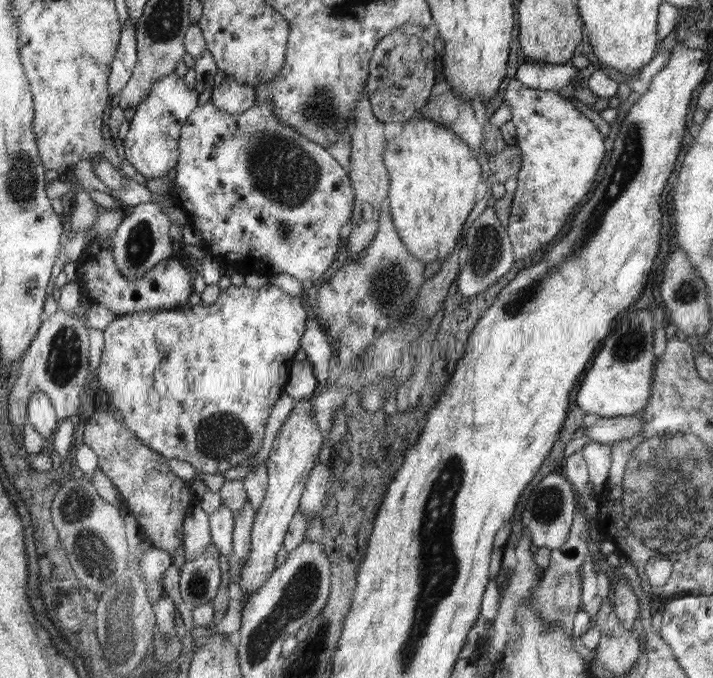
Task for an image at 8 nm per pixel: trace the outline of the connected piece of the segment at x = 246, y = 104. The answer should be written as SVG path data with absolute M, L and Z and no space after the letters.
M226 75L220 86L212 88L211 103L226 114L242 114L255 104L255 88L256 85L242 85Z

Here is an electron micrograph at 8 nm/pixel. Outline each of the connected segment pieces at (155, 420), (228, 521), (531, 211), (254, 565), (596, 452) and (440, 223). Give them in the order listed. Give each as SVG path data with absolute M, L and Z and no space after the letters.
M269 283L258 290L246 285L230 285L229 288L220 293L218 300L210 305L200 302L192 307L184 306L174 309L117 315L109 324L109 327L103 331L104 348L101 354L100 366L98 366L96 376L92 381L95 387L95 396L98 400L97 405L100 408L114 410L118 414L118 418L122 418L129 429L142 442L150 445L157 453L167 459L189 462L199 472L222 474L230 467L234 468L240 462L249 460L256 450L262 448L262 436L264 436L266 420L270 416L272 406L282 396L278 392L282 392L282 386L286 384L286 378L289 378L288 368L290 368L290 364L294 360L296 350L300 350L301 338L306 328L307 318L308 312L306 312L306 308L304 308L304 304L302 304L299 297L286 294L281 287Z
M220 504L209 515L209 529L216 554L230 556L233 552L233 524L235 512Z
M518 79L510 81L506 86L504 93L504 103L508 104L512 110L512 122L515 124L516 128L516 146L521 150L522 153L522 163L521 169L515 174L517 178L517 189L512 200L512 205L510 206L509 215L509 231L511 238L513 239L513 245L516 257L518 259L527 259L530 255L537 256L544 244L550 244L558 238L558 234L566 228L566 224L570 222L570 216L574 214L576 206L582 204L586 200L586 194L590 192L592 184L594 184L594 178L598 176L598 170L600 170L600 164L604 162L606 158L606 146L604 146L604 136L596 130L596 125L594 122L590 122L586 116L578 108L574 108L574 104L570 104L568 100L564 100L563 96L558 96L558 91L554 90L538 90L534 88L528 88L524 86Z
M310 398L294 401L291 415L288 416L277 432L273 441L272 451L269 452L269 457L265 462L267 466L268 489L262 501L262 507L255 512L255 519L251 530L250 554L247 560L245 560L245 564L241 568L238 577L238 583L242 592L248 594L245 602L249 599L250 595L253 595L256 590L269 580L270 574L273 573L272 570L276 566L276 554L282 548L282 540L286 536L288 524L294 518L294 514L298 512L298 506L301 506L300 496L304 494L305 488L309 483L311 470L315 468L315 464L319 460L318 454L320 454L320 448L323 448L324 438L322 438L323 432L317 425L311 408L313 408L313 400Z
M587 442L581 448L582 456L588 465L590 483L594 484L595 495L600 495L608 479L611 463L611 445Z
M417 117L407 121L400 134L398 132L393 137L394 139L386 141L383 152L384 164L390 179L387 203L392 222L410 254L422 262L439 260L442 264L454 252L464 222L468 214L474 210L474 204L478 202L476 186L482 174L480 164L474 158L475 152L472 152L453 130L427 118Z

